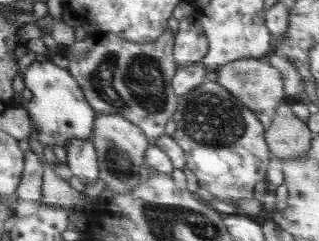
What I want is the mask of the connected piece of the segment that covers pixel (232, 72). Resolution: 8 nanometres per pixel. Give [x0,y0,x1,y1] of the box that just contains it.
[216,58,287,112]

